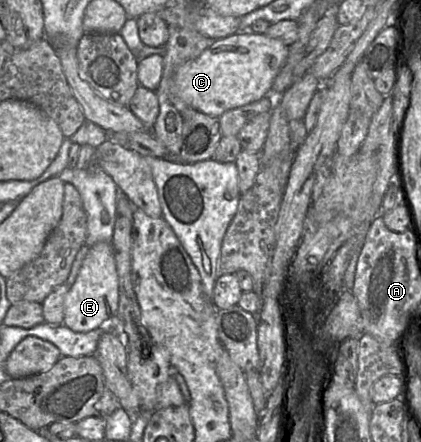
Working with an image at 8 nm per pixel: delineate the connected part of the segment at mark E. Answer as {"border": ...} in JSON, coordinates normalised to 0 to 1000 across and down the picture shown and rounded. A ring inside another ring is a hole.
{"border":[[[233,548],[209,561],[181,633],[157,665],[150,735],[176,751],[211,751],[271,717],[283,697],[283,624],[266,552]]]}

